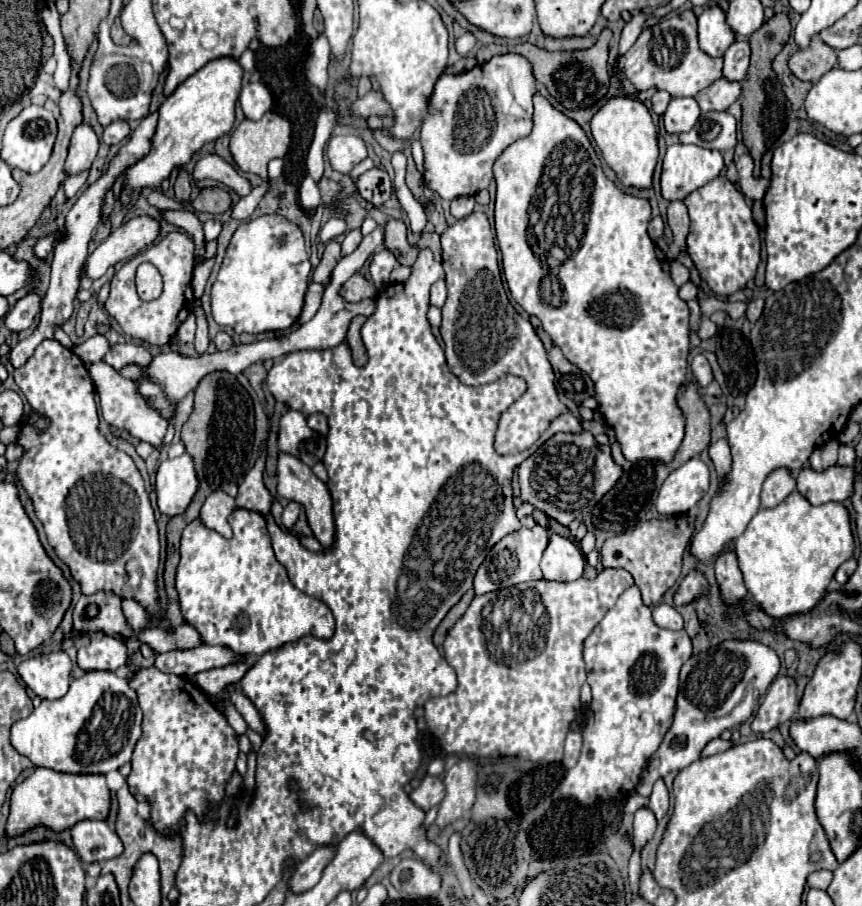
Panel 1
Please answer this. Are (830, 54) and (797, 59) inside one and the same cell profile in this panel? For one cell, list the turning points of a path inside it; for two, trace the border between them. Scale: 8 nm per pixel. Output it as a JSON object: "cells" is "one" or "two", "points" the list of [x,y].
{"cells":"one","points":[[814,54]]}

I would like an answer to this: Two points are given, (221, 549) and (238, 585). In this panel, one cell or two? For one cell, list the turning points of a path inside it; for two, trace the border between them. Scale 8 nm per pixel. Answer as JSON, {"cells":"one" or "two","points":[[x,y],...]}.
{"cells":"one","points":[[218,568]]}

